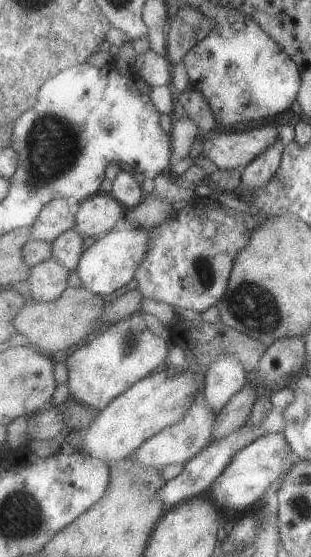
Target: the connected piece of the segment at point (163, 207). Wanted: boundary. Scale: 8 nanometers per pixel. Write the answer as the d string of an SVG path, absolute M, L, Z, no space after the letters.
M148 196L144 204L128 212L124 226L130 228L142 227L145 229L155 229L161 222L171 217L172 212L173 208L169 202Z

